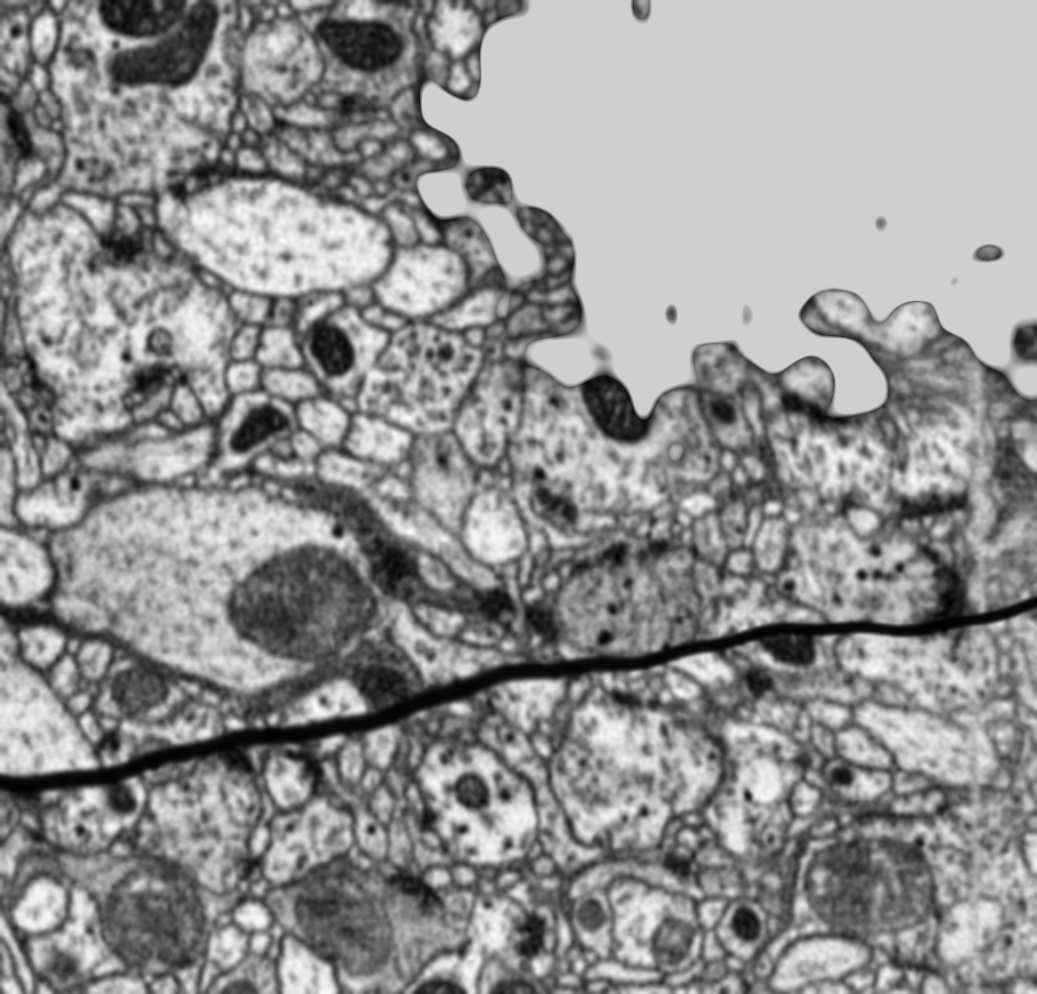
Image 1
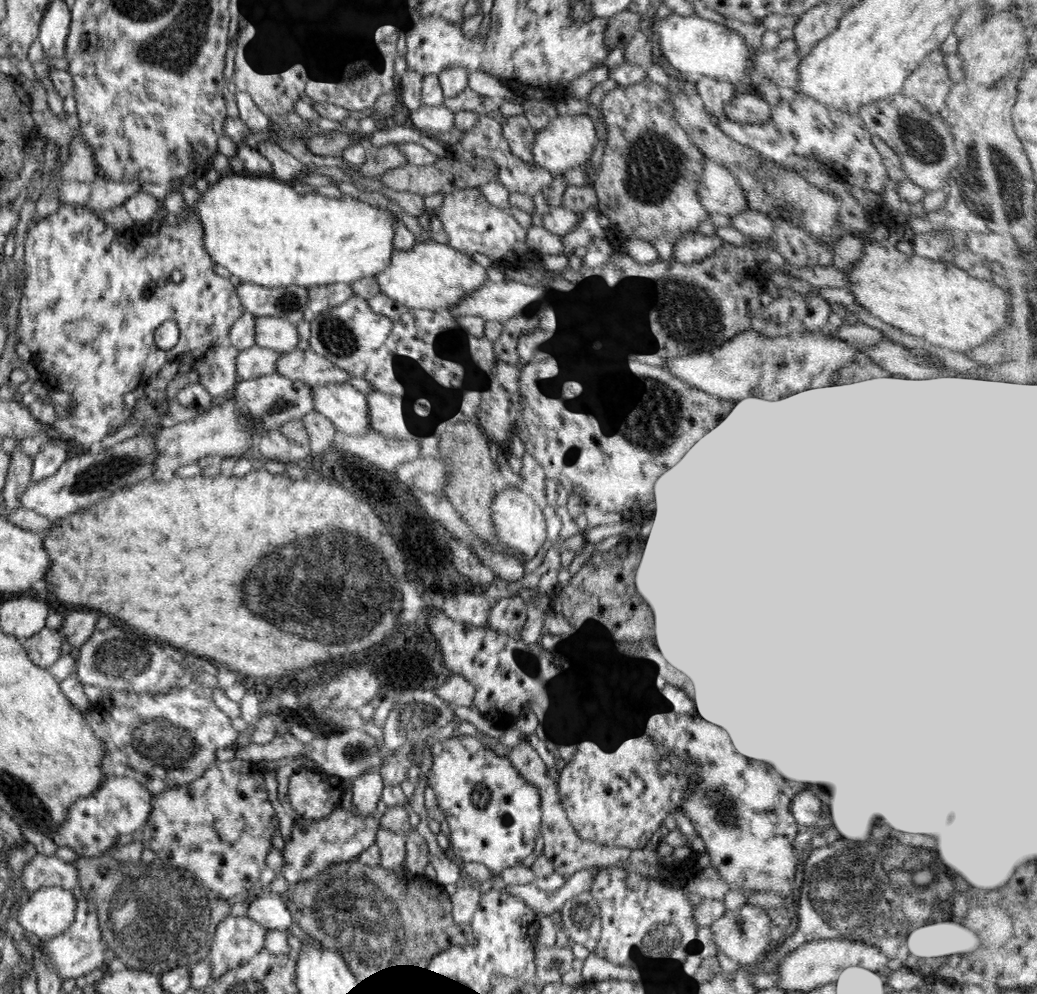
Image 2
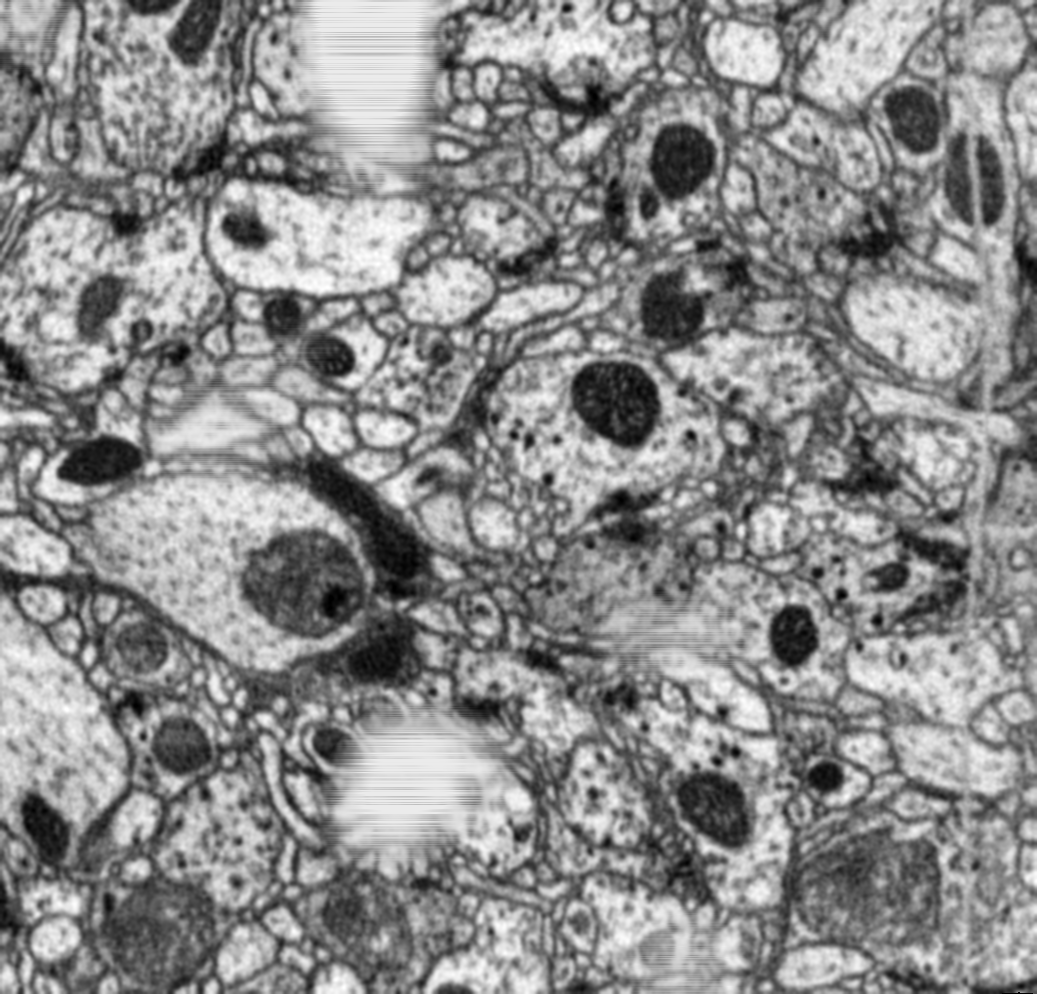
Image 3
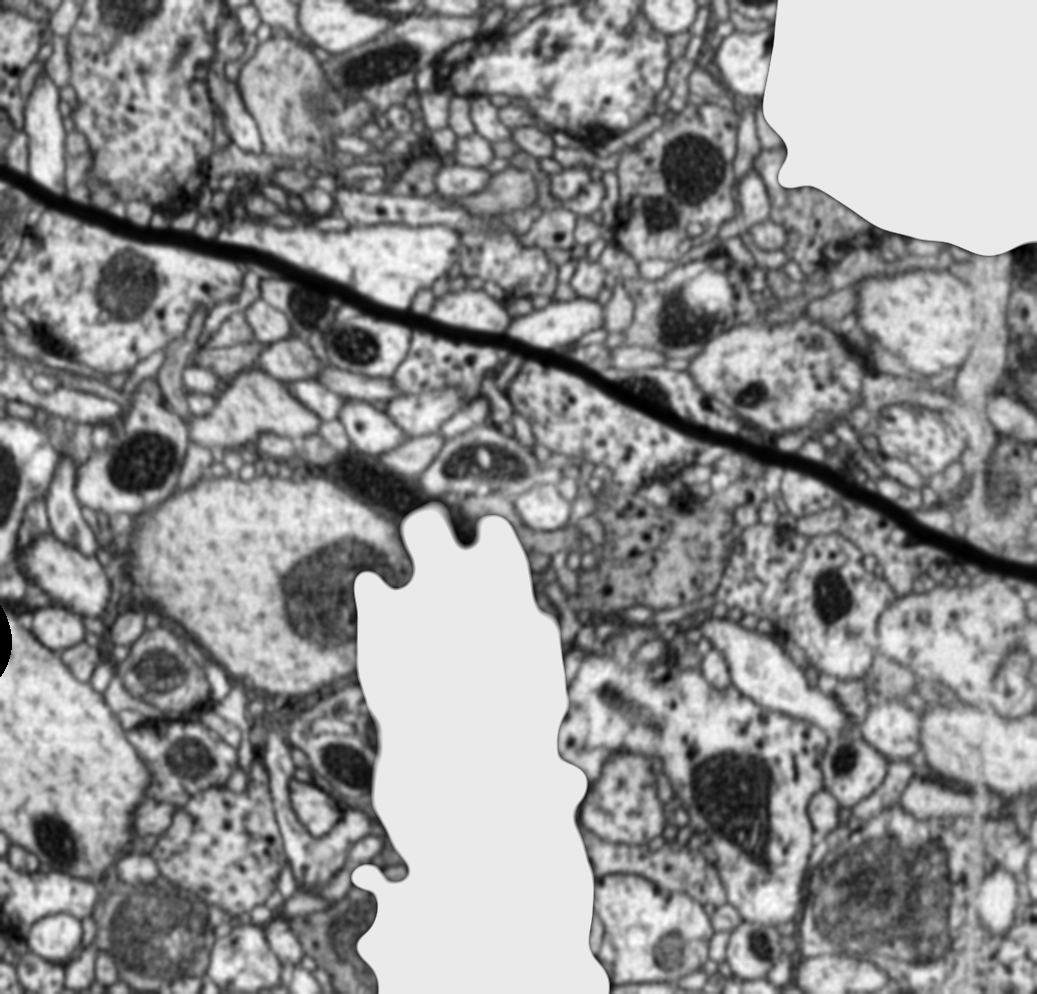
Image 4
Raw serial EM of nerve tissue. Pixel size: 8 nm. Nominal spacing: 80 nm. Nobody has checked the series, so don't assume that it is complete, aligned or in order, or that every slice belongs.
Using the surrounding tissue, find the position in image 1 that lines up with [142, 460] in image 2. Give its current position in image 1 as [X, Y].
[144, 470]

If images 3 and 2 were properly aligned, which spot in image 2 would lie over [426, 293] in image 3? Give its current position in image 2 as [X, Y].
[423, 281]

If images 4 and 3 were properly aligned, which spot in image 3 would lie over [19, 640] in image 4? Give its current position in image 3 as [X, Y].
[4, 613]

